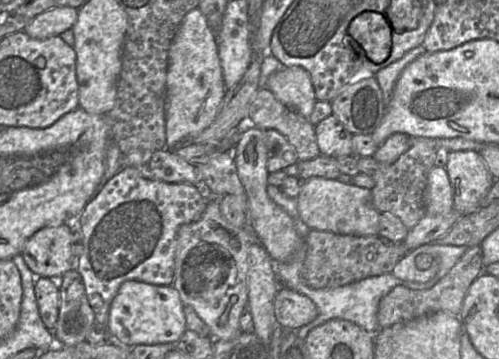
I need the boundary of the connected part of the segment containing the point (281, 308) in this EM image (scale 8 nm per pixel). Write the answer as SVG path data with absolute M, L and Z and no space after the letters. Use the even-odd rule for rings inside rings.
M287 287L278 289L274 298L274 312L278 324L290 329L305 326L318 316L318 309L310 298Z

